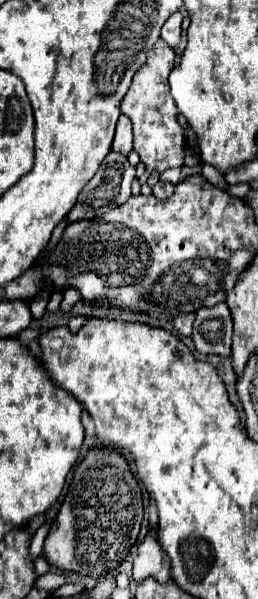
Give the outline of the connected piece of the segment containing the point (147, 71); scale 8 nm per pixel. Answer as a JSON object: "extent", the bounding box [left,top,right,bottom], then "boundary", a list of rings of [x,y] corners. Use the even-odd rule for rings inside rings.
{"extent":[120,40,184,185],"boundary":[[[158,40],[148,52],[146,62],[138,68],[130,90],[120,102],[120,112],[128,116],[134,124],[134,150],[140,156],[140,162],[146,166],[146,172],[138,178],[142,185],[152,172],[162,174],[168,168],[184,166],[184,128],[178,122],[178,108],[170,96],[168,74],[176,66],[176,54],[164,40]]]}

